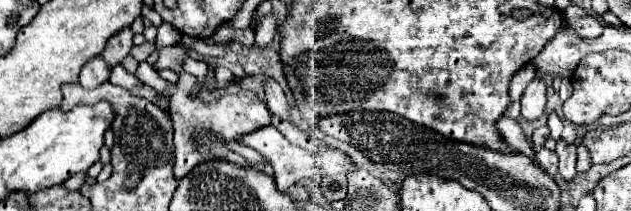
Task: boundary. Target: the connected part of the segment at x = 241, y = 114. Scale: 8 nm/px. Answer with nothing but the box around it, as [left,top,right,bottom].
[165,73,271,179]

